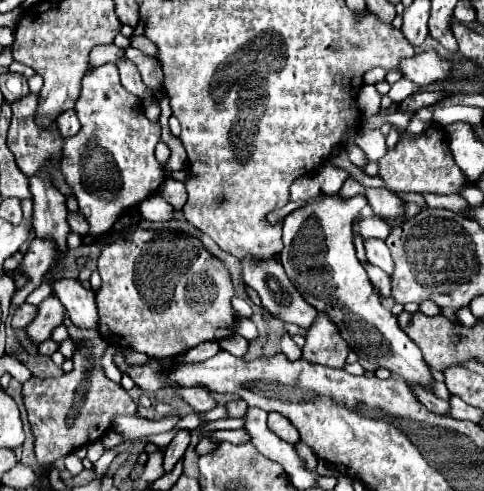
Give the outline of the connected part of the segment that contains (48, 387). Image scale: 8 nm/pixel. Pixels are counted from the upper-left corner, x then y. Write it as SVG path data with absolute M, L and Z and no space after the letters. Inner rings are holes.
M68 316L64 326L68 328L70 338L80 344L72 356L74 370L62 374L62 378L46 378L44 382L30 378L22 386L24 406L34 434L34 454L42 466L54 464L54 460L68 456L78 446L100 440L112 428L112 420L118 414L132 416L138 412L138 404L128 396L128 392L120 384L108 380L102 370L100 358L104 356L108 344L100 338L98 330L78 328L70 322Z

